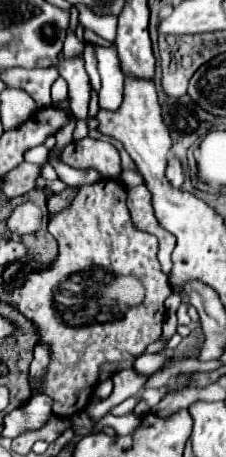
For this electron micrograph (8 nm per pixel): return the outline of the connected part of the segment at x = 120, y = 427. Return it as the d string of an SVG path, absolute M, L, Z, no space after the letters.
M106 414L94 427L93 434L98 433L105 426L112 426L117 434L130 434L138 424L140 424L140 420L134 414L126 414L126 416L118 417Z

